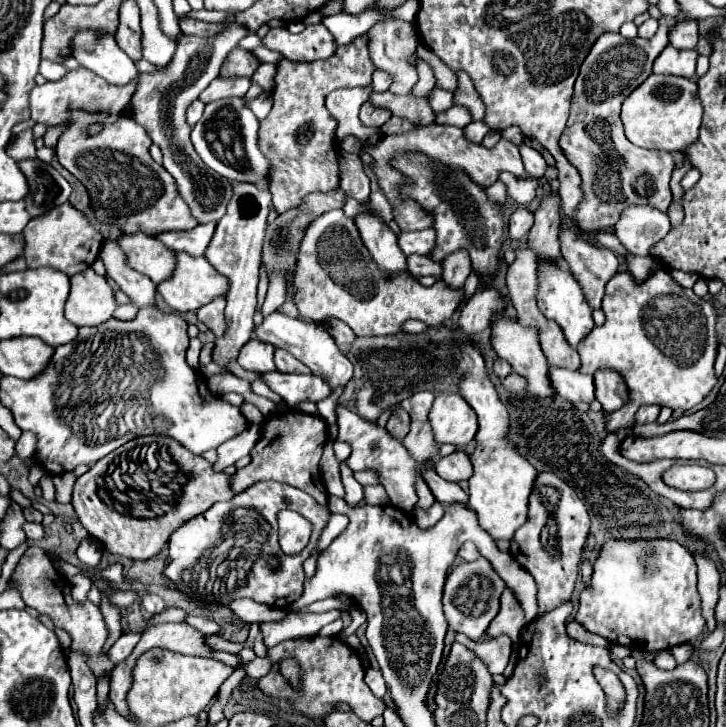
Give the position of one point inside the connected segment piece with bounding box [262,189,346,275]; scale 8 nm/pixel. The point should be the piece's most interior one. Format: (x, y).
(282, 241)

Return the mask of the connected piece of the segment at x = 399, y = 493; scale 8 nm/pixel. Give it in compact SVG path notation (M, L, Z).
M336 405L336 423L338 423L338 439L348 441L352 445L352 455L346 459L348 467L353 472L362 471L362 469L376 469L380 473L380 483L386 487L386 493L390 497L390 503L394 507L412 511L418 495L414 489L416 483L416 461L410 457L410 453L402 447L398 439L392 439L384 427L378 427L376 423L368 423L360 415L352 413L344 405Z

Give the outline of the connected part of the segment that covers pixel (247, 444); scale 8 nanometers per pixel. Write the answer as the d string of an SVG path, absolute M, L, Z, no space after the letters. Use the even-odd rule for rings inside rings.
M262 423L248 427L246 431L242 431L238 437L232 437L230 441L226 441L220 449L218 449L218 461L214 465L214 469L222 471L226 467L232 465L243 457L249 455L256 441L262 435Z

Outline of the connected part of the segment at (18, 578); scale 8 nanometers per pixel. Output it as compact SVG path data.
M30 547L26 549L26 553L22 555L20 563L14 569L12 575L14 583L20 585L22 591L22 599L28 607L34 607L38 613L44 613L48 617L52 617L54 625L68 631L72 637L72 645L76 649L82 649L90 655L88 665L92 667L92 671L98 677L110 677L114 663L108 659L108 653L104 651L104 643L108 639L108 627L104 621L104 615L100 613L98 607L94 607L94 603L86 601L84 605L78 605L72 597L70 597L70 583L66 577L62 577L62 573L58 573L52 567L50 557L40 549L40 547Z

